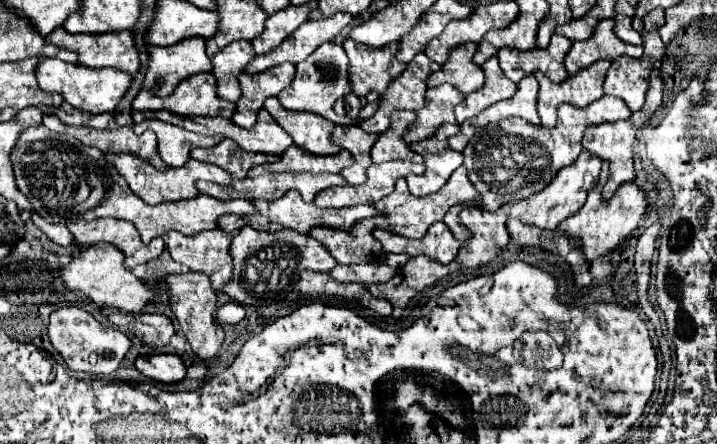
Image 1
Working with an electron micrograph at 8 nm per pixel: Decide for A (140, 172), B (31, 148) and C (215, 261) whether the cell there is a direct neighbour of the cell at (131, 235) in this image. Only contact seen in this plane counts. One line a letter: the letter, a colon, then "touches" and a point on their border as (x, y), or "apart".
A: apart
B: touches (119, 219)
C: touches (164, 244)

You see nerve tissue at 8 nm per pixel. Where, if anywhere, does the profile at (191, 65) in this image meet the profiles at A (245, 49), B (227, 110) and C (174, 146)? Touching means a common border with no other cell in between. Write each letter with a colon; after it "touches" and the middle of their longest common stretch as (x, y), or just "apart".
A: touches (212, 64)
B: touches (177, 86)
C: apart

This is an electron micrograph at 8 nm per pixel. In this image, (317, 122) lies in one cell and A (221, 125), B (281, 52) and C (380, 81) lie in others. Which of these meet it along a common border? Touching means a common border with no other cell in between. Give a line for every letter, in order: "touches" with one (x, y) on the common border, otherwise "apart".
A: touches (279, 125)
B: apart
C: apart

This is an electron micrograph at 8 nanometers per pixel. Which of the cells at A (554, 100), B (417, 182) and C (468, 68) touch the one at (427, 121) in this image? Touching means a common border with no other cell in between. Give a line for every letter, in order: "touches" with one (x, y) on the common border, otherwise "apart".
A: apart
B: touches (436, 132)
C: touches (451, 85)

